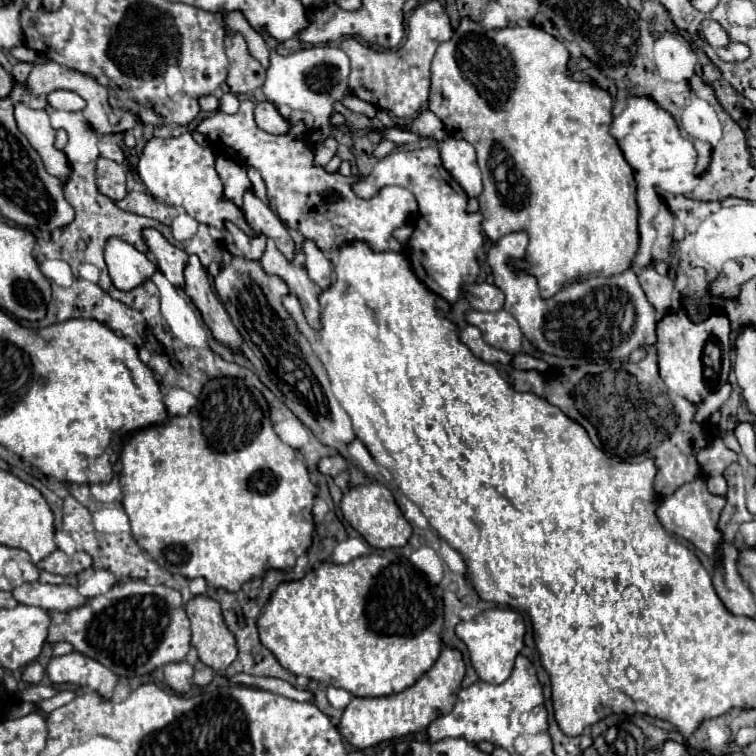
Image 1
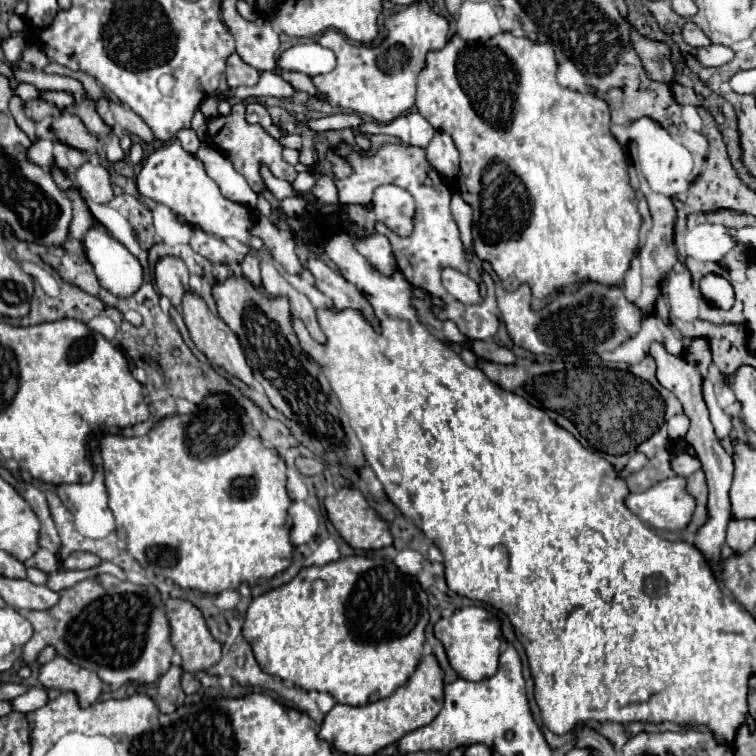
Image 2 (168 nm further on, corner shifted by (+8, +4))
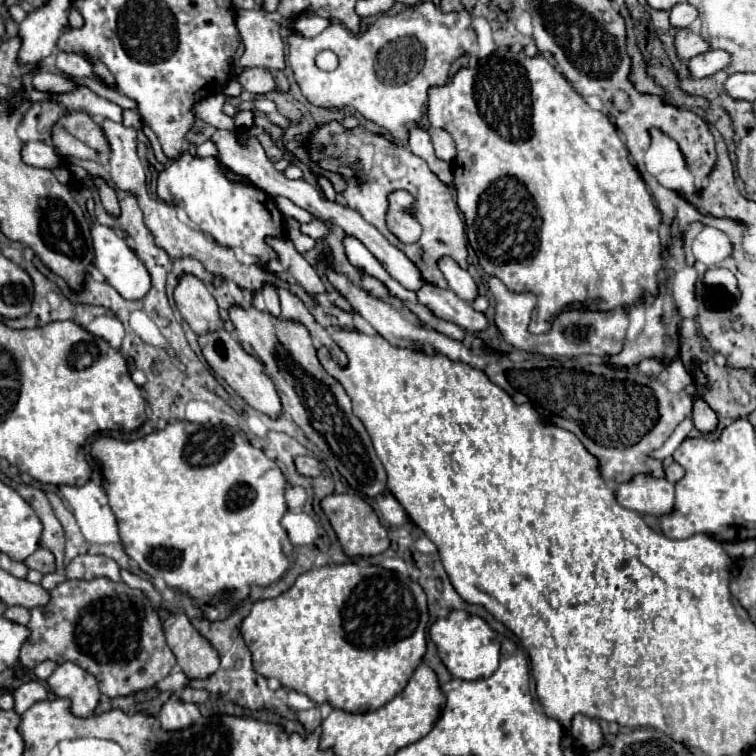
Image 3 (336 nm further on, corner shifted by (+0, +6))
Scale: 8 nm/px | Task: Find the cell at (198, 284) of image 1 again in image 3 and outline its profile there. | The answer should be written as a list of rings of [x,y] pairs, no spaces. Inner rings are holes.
[[[224,328],[212,332],[212,334],[204,334],[198,338],[198,344],[202,348],[202,354],[206,358],[206,362],[210,364],[210,368],[228,382],[228,386],[254,410],[270,416],[270,418],[278,418],[282,414],[282,404],[278,398],[278,392],[274,388],[274,382],[268,378],[268,374],[264,372],[264,366],[260,366],[260,362],[256,362],[256,358],[252,358],[234,338],[230,332],[226,332]]]

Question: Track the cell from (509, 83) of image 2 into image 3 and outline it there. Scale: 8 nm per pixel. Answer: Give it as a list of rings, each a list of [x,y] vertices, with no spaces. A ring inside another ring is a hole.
[[[500,48],[488,58],[480,60],[474,68],[462,68],[450,84],[436,86],[428,90],[428,120],[432,128],[446,130],[456,144],[456,158],[452,160],[454,172],[454,190],[456,204],[466,220],[466,234],[472,250],[478,256],[482,270],[490,276],[496,276],[504,282],[504,286],[512,292],[532,292],[538,298],[538,324],[550,326],[550,322],[570,306],[610,312],[614,308],[628,308],[644,298],[658,296],[658,278],[656,274],[662,270],[662,244],[658,236],[660,228],[660,212],[652,204],[652,196],[638,174],[638,170],[628,160],[628,150],[624,142],[616,134],[616,126],[610,116],[592,110],[584,98],[570,86],[570,82],[554,68],[542,54],[530,58],[524,52],[512,52],[508,48]]]

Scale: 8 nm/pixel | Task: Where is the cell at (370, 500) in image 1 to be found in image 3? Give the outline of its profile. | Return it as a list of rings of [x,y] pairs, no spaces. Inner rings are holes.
[[[330,494],[320,502],[324,514],[328,516],[338,542],[346,556],[376,556],[388,550],[390,538],[386,528],[380,524],[376,512],[370,508],[370,504],[358,496],[358,494]]]

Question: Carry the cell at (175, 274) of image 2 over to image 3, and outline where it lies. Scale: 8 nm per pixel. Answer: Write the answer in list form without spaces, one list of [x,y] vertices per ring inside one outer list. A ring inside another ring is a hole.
[[[186,274],[180,278],[174,290],[174,300],[182,318],[198,336],[222,328],[216,300],[196,276]]]

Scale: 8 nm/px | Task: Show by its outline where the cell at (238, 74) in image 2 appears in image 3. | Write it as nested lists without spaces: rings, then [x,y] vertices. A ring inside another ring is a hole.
[[[248,68],[238,76],[238,82],[242,84],[244,90],[252,92],[252,94],[268,94],[272,92],[274,86],[274,78],[268,70],[264,68]]]

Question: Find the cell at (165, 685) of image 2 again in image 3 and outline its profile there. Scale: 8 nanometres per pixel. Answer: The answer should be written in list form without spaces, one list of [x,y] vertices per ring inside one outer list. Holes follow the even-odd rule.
[[[172,696],[160,710],[162,728],[168,732],[190,728],[198,718],[200,718],[198,706],[196,704],[184,704],[178,700],[178,696]]]

